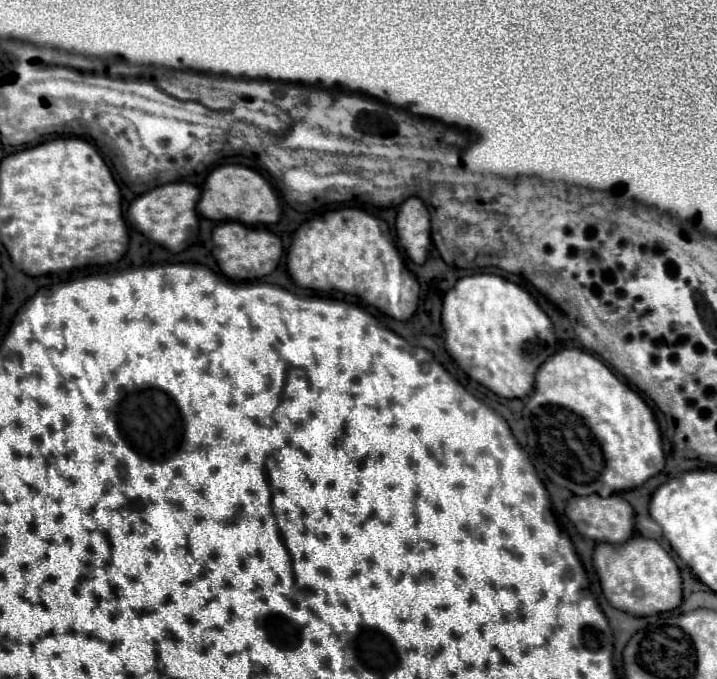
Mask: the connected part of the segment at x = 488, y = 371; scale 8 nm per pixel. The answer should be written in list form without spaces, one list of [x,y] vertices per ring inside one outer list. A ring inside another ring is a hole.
[[[473,274],[461,278],[455,288],[445,294],[441,322],[445,328],[445,350],[469,374],[469,378],[501,398],[525,398],[533,390],[537,368],[557,350],[549,316],[537,306],[525,288],[497,274]]]

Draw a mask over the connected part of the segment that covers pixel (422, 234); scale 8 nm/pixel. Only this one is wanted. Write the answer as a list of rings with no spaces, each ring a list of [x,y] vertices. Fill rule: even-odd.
[[[407,198],[401,204],[395,220],[395,230],[405,254],[413,262],[423,264],[427,248],[431,244],[431,232],[429,232],[429,212],[419,198]]]

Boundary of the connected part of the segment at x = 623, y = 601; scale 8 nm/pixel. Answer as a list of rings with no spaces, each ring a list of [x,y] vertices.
[[[633,536],[627,544],[599,542],[593,552],[593,566],[609,604],[633,616],[651,616],[675,610],[681,604],[681,574],[675,560],[655,540]]]

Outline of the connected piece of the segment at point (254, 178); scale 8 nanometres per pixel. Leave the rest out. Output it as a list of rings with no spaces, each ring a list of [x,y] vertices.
[[[227,164],[215,168],[205,186],[203,186],[203,196],[197,204],[197,212],[213,222],[223,222],[223,220],[239,220],[241,224],[257,226],[257,224],[275,224],[279,220],[281,208],[277,196],[273,196],[273,188],[269,182],[255,170],[239,164]]]

